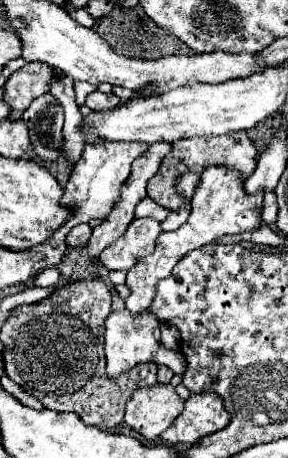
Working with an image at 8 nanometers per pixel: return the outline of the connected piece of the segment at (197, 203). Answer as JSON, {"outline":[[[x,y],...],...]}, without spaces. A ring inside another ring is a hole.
{"outline":[[[209,167],[201,173],[201,179],[197,183],[197,189],[193,193],[191,201],[191,215],[187,223],[183,223],[177,231],[161,233],[157,239],[157,247],[151,255],[139,257],[135,267],[127,271],[125,285],[131,289],[131,295],[125,301],[125,307],[133,315],[141,315],[149,311],[155,295],[157,295],[157,281],[163,277],[169,277],[175,269],[175,265],[181,261],[183,255],[187,255],[193,249],[199,249],[223,235],[237,235],[245,231],[255,231],[261,227],[261,209],[263,209],[263,193],[247,195],[243,189],[243,183],[235,177],[233,169],[225,167]]]}

